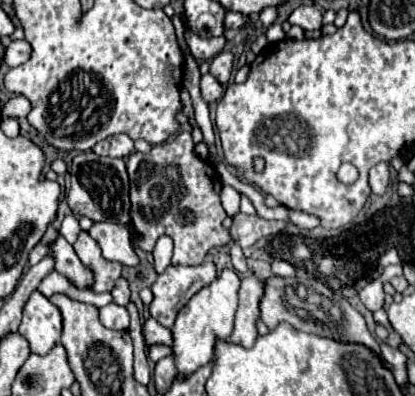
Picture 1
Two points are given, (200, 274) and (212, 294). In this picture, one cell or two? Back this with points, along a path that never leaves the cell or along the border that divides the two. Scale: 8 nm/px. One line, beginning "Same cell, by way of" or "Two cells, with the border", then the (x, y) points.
Two cells, with the border (170, 328), (174, 325), (175, 319), (187, 297), (195, 295), (203, 287), (213, 283), (220, 272)

